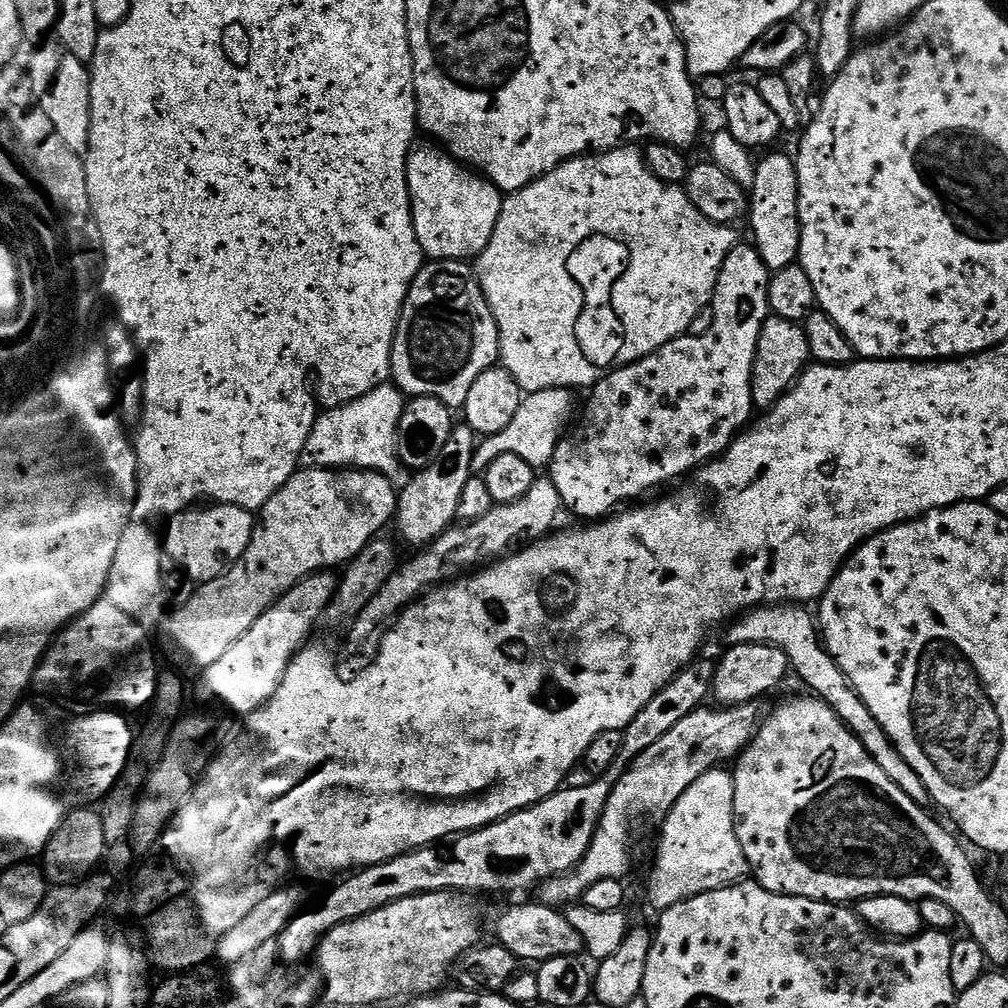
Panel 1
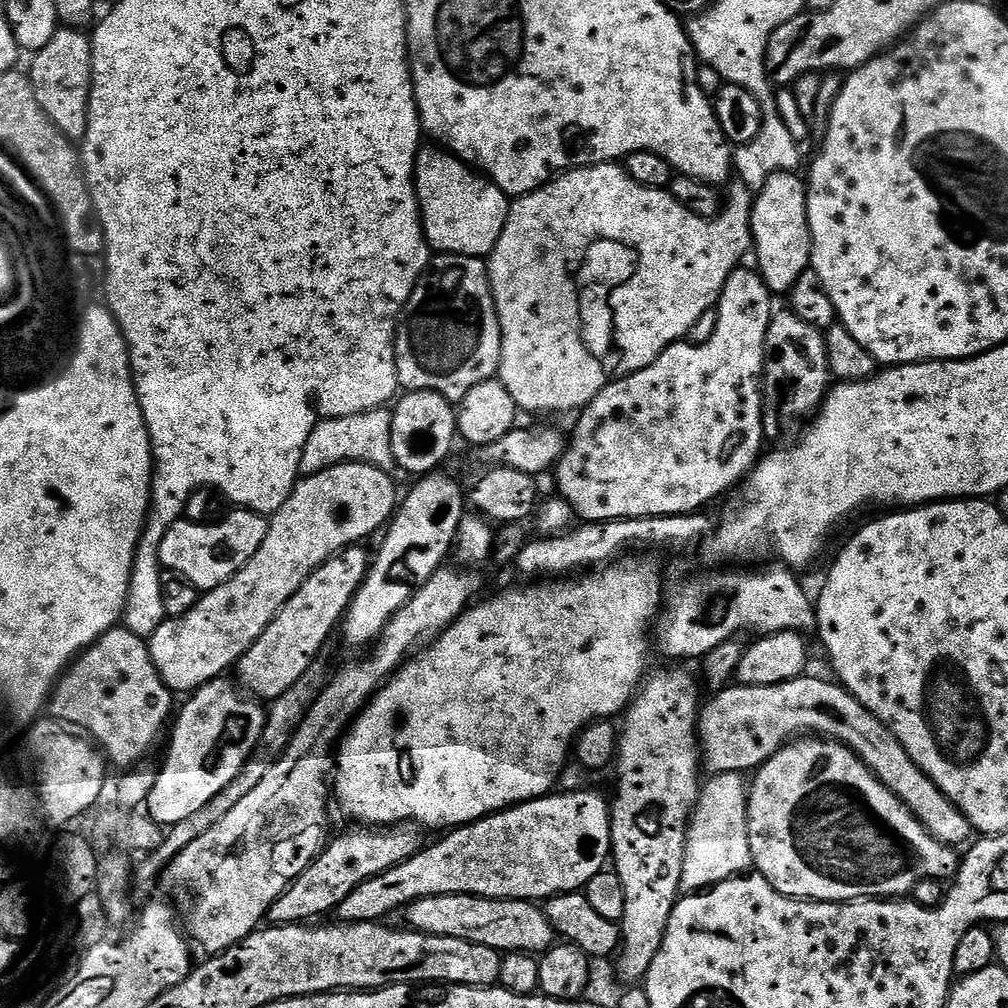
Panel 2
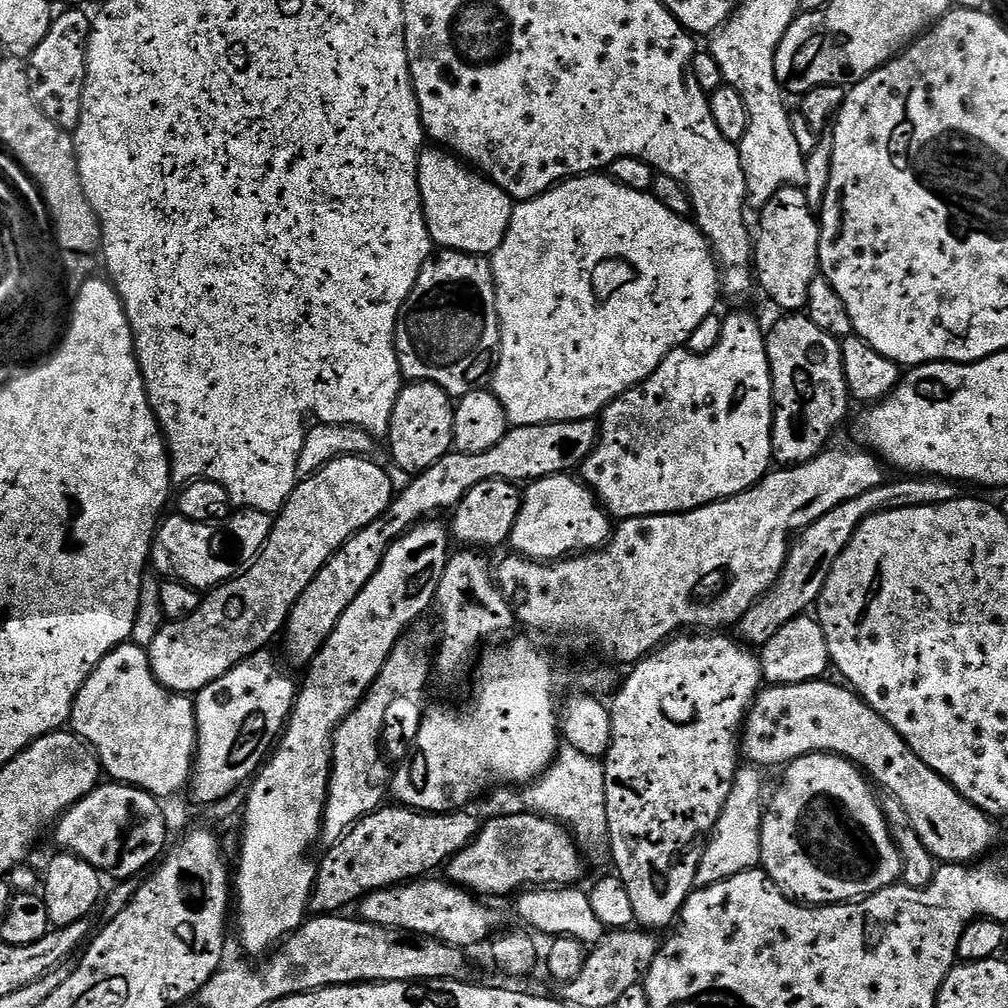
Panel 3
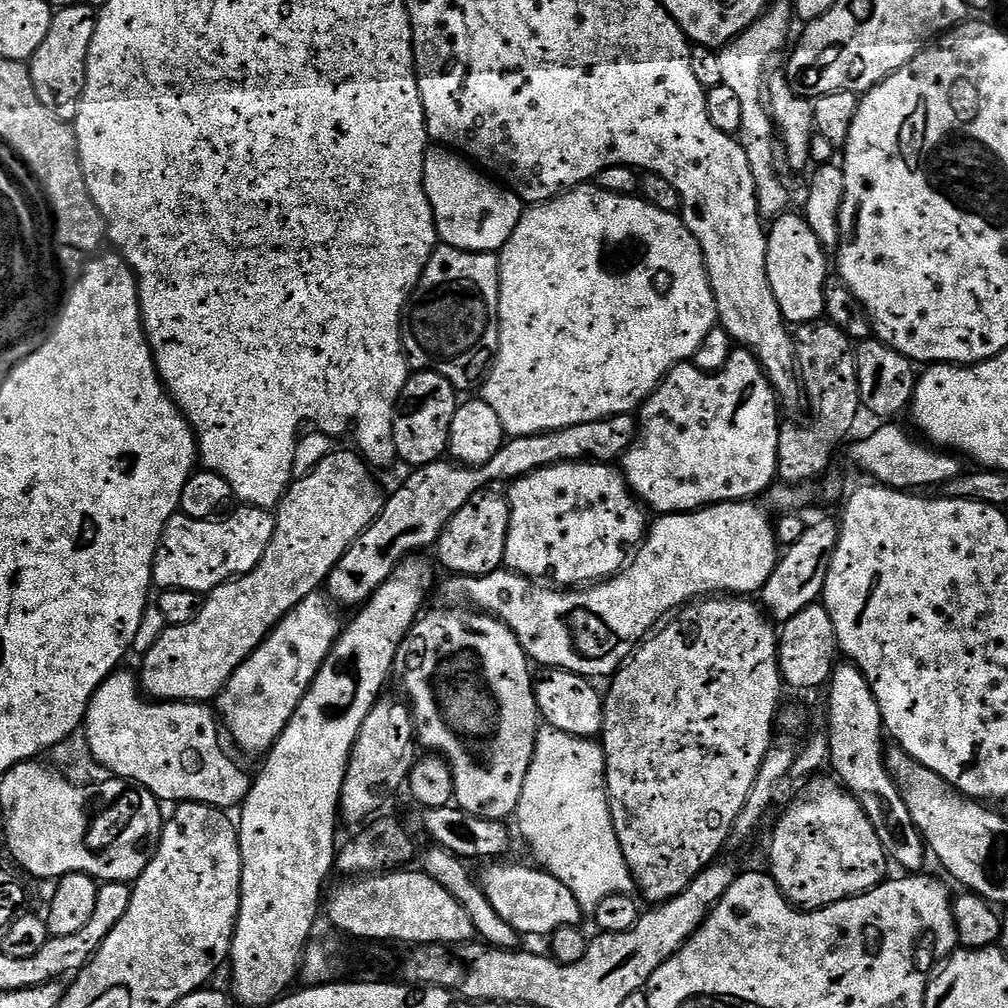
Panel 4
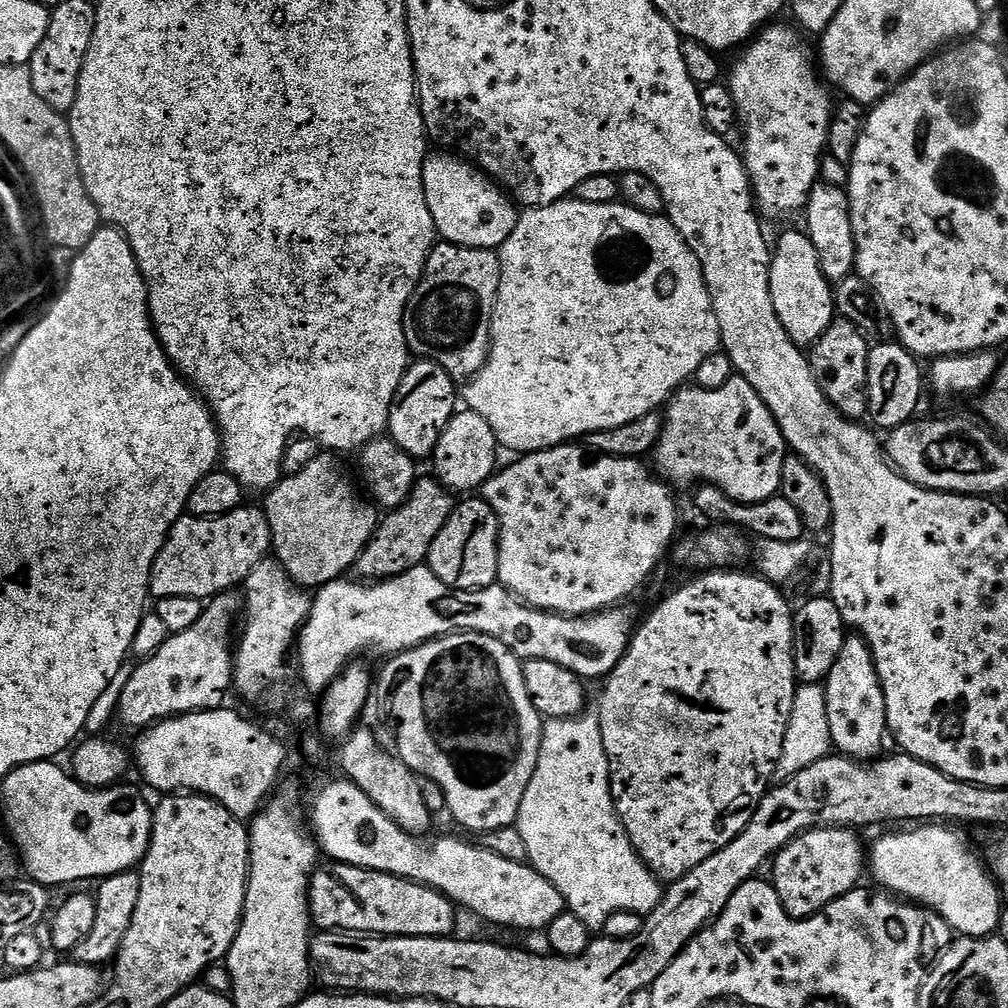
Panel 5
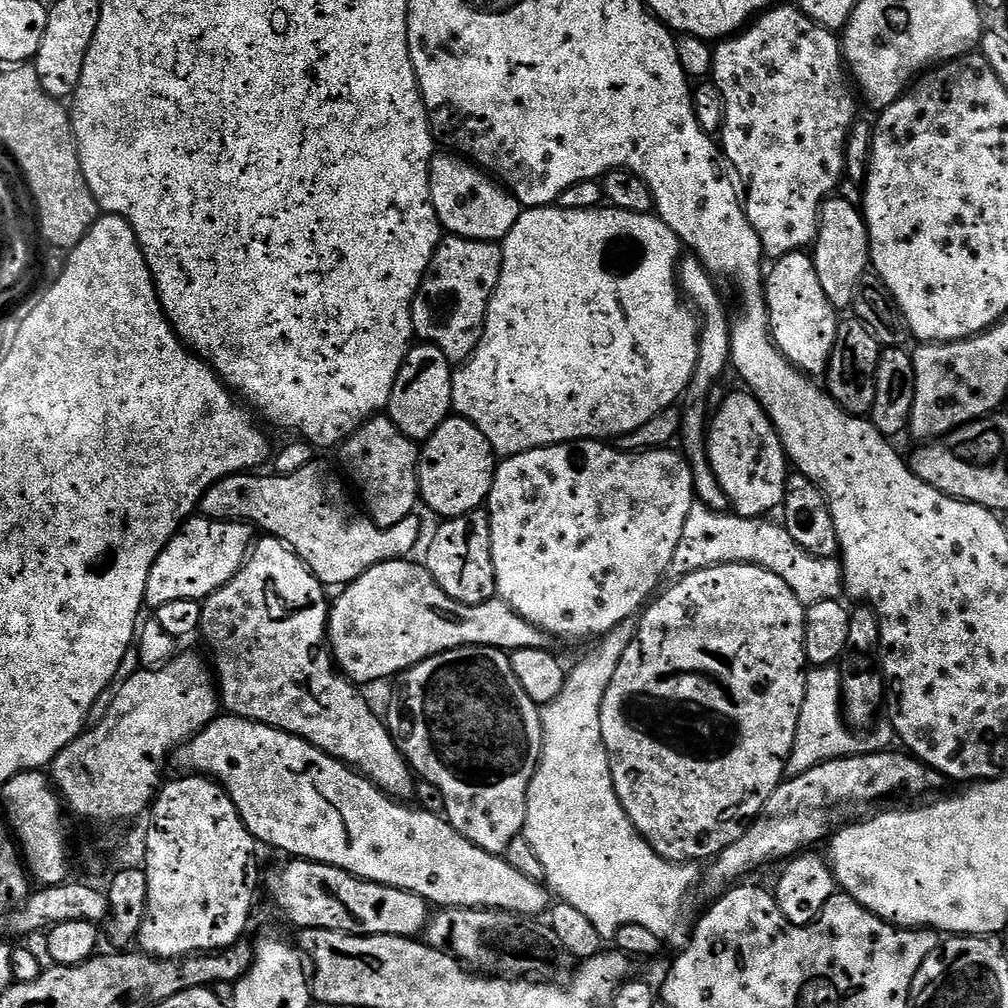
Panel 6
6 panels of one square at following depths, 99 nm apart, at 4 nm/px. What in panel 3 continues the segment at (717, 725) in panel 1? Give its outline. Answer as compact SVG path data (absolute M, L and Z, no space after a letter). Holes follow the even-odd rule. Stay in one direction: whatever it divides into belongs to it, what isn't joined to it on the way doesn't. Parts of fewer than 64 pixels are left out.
M828 678L802 682L801 684L774 684L761 687L755 700L748 707L748 715L745 716L742 731L738 737L738 743L743 759L752 766L765 766L764 764L780 764L787 766L792 761L808 756L811 752L831 752L834 756L843 756L859 766L877 785L881 784L887 795L893 796L898 802L902 802L906 814L910 814L910 822L922 838L922 846L930 850L937 861L949 864L966 864L981 859L992 848L996 840L996 828L993 817L974 806L950 782L942 779L937 772L930 770L914 750L860 696L857 696L851 687L839 688L831 684Z

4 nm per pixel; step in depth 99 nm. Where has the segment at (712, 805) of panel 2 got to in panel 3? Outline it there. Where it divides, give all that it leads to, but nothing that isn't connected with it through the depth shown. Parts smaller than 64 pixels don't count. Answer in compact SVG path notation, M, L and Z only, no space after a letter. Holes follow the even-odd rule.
M741 766L736 769L736 781L704 846L704 853L696 871L696 882L699 887L708 888L760 864L760 823L764 821L762 801L765 799L764 776L760 772L763 771L756 766Z

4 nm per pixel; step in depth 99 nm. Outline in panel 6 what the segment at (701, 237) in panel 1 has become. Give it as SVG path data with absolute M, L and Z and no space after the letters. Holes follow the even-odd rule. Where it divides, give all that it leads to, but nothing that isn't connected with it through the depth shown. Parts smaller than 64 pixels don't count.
M559 206L530 208L521 211L518 222L514 222L514 230L504 237L502 251L504 257L500 277L492 297L488 299L484 332L472 357L463 361L452 373L452 412L478 426L478 430L486 434L486 442L490 442L497 457L517 456L551 444L568 444L571 440L604 442L612 438L608 436L627 436L638 430L638 426L650 422L654 414L673 407L687 392L696 369L700 326L697 313L682 303L682 293L678 287L678 259L682 254L682 245L674 230L670 230L670 226L666 226L659 216L646 212L627 212L611 206L590 210L566 210Z

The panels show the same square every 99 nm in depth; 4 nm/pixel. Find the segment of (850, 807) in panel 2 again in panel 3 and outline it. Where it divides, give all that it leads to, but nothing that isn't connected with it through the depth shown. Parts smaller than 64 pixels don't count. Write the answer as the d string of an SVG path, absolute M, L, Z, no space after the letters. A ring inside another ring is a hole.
M811 752L808 756L792 761L783 769L783 772L784 781L781 782L780 789L773 794L772 801L770 801L771 796L767 801L764 808L764 821L760 823L760 864L785 896L797 902L803 902L808 906L843 904L845 902L855 902L865 896L873 896L884 888L892 887L901 879L904 863L898 854L896 843L892 841L884 811L880 808L880 800L878 796L872 793L873 785L870 783L869 777L857 765L850 760L844 759L843 756L834 756L831 752Z

